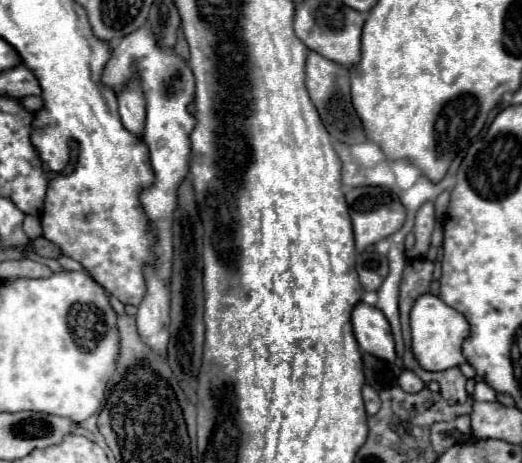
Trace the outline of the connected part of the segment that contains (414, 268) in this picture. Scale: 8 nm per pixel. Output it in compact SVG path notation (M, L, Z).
M409 260L409 264L403 270L403 280L401 280L401 294L399 294L399 312L401 312L401 328L403 328L403 338L409 348L411 332L409 332L409 312L413 302L429 292L433 280L433 262L429 260Z

